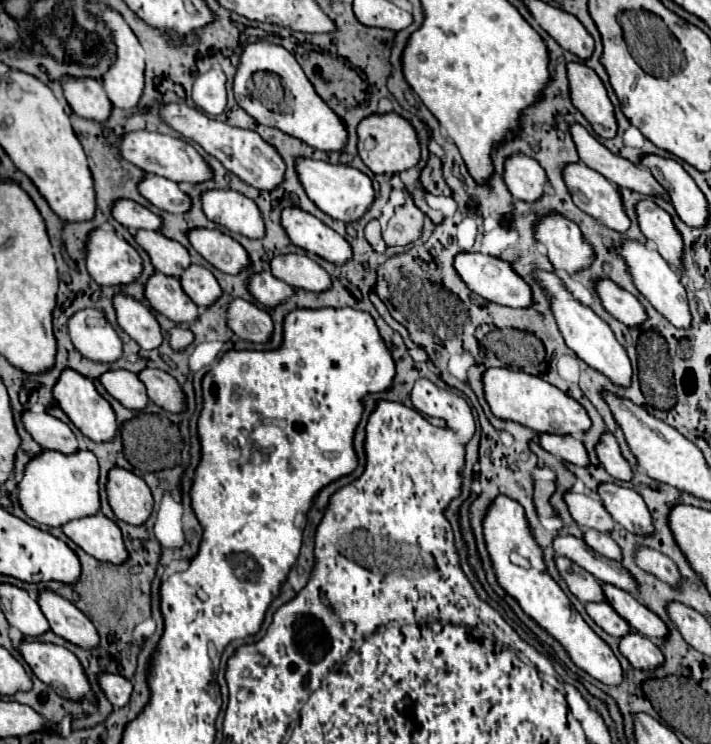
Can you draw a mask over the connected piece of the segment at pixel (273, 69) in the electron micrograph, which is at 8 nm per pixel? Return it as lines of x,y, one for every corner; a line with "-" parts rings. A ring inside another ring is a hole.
255,41
247,43
239,55
235,79
233,79
233,95
239,107
243,107
257,123
277,127
287,135
293,135
307,145
321,149
321,151
339,151
345,145
347,133
343,129
343,123
331,109
323,103
323,99
315,93
313,85
307,81
303,69
299,67
297,59
281,45
269,43
269,41
-
267,71
275,75
275,85
263,85
261,89
255,87
253,73

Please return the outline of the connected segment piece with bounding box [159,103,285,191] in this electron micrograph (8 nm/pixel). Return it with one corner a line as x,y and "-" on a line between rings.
163,103
163,107
159,107
159,119
165,125
169,125
171,129
175,129
177,133
181,133
185,139
189,139
191,143
201,145
205,149
205,153
219,159
221,165
227,171
231,171
233,175
237,175
241,181
245,181
257,189
267,189
267,191
275,189
283,181
283,173
285,173
283,159
255,131
231,127
227,123
221,123
221,121
205,115
197,107
189,107
185,103

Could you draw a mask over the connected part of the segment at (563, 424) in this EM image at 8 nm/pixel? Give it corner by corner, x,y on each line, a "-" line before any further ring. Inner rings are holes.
489,367
483,373
483,391
485,391
485,401
489,403
491,413
495,417
521,423
523,427
529,427
537,433
579,435
591,427
585,409
575,399
567,397
563,391
543,381
541,377
523,371
511,371
505,367

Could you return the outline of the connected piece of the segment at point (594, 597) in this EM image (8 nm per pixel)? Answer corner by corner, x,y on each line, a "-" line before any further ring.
555,557
555,565
559,575
565,579
569,591
581,601
581,603
589,603
589,601
605,601
603,591
601,591
601,583
587,573
585,569
581,569
579,565
575,565
573,561
569,561
567,557

